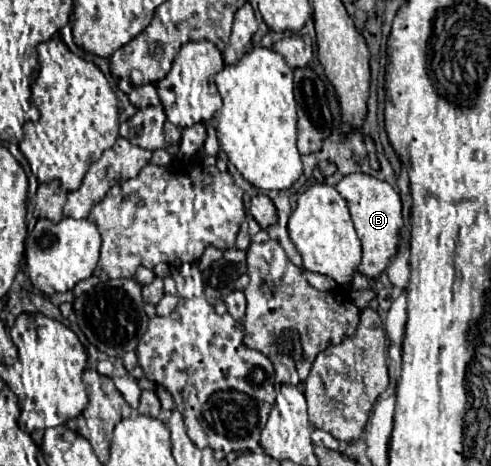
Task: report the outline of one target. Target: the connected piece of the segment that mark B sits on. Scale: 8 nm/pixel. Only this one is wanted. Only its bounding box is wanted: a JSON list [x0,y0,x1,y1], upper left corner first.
[335,172,403,278]

